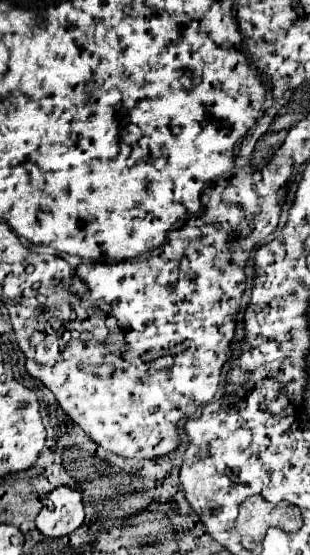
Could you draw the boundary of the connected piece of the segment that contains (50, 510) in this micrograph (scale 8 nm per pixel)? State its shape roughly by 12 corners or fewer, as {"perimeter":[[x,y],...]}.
{"perimeter":[[57,486],[43,500],[37,528],[49,538],[77,530],[83,496]]}

